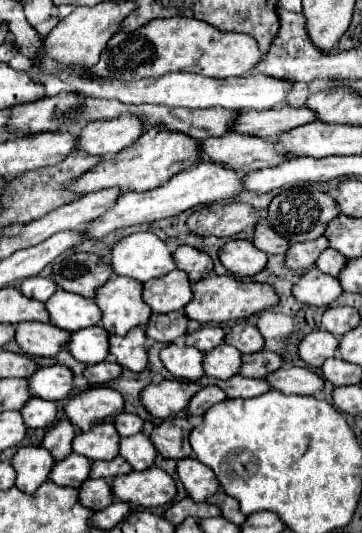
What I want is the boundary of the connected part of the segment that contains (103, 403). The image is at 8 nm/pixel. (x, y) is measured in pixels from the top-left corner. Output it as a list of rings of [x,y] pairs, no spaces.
[[[89,387],[71,397],[63,411],[77,431],[89,431],[93,423],[117,417],[123,411],[123,397],[111,387]]]

